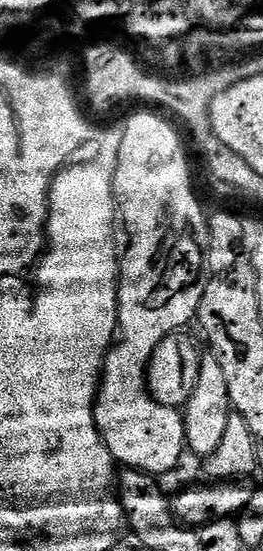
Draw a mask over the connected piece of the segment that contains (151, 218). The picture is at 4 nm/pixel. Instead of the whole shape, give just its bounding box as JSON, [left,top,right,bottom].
[95,113,211,475]

